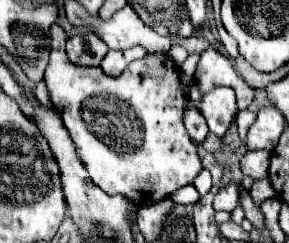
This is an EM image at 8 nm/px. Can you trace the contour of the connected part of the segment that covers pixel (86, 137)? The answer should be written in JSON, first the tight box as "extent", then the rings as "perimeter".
{"extent":[45,24,201,206],"perimeter":[[[55,24],[51,28],[51,52],[45,70],[45,84],[49,88],[53,108],[69,130],[93,182],[103,192],[121,194],[137,206],[155,204],[169,198],[175,190],[193,184],[201,170],[201,160],[197,156],[197,144],[191,140],[183,124],[183,112],[189,96],[179,82],[179,68],[173,64],[173,60],[167,54],[147,52],[145,58],[131,62],[123,74],[107,76],[101,68],[83,68],[71,64],[65,54],[65,40],[67,36],[63,28]]]}

